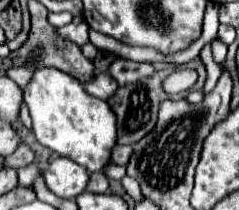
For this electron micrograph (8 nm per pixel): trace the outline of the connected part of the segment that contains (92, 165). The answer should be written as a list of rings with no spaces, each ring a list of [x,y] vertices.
[[[38,68],[34,72],[30,84],[24,88],[24,102],[30,108],[32,130],[36,134],[36,140],[42,146],[50,148],[60,156],[72,158],[74,162],[86,166],[88,172],[104,172],[104,168],[110,164],[110,150],[116,146],[116,116],[108,106],[108,102],[86,94],[78,80],[54,68]]]

